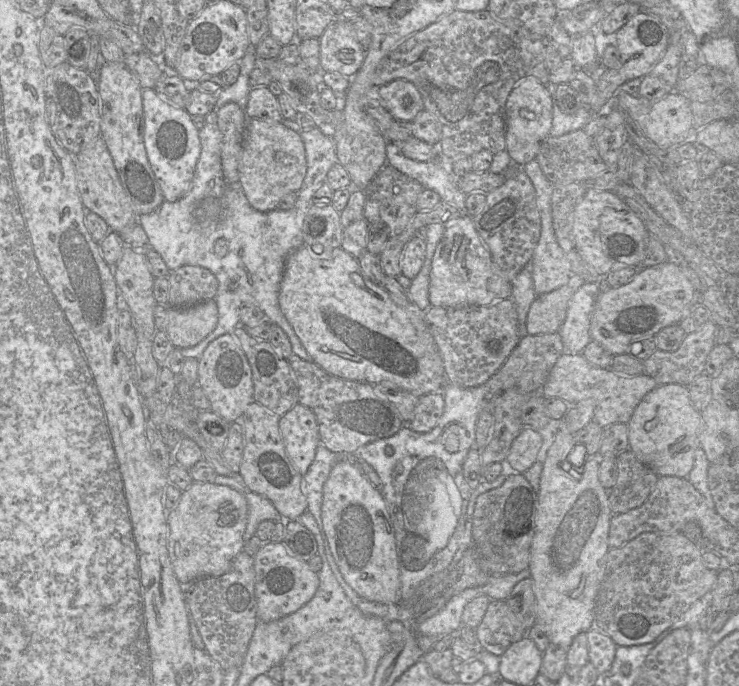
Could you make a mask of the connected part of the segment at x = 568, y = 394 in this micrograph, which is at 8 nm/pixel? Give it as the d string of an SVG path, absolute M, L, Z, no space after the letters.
M563 353L550 371L541 395L545 398L560 398L569 406L592 399L595 405L592 421L605 429L615 423L627 424L642 398L657 386L656 381L645 373L620 375L611 368L599 368L590 364L582 354Z

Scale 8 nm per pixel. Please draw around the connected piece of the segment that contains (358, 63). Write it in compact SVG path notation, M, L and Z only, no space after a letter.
M348 21L331 22L318 38L323 72L339 72L353 77L363 64L365 51Z

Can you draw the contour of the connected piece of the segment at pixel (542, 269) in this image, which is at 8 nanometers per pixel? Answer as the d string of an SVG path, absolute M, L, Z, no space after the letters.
M535 159L526 163L521 168L534 186L536 192L536 205L538 207L541 220L540 238L530 260L534 290L537 296L539 296L566 285L572 276L572 271L567 257L556 240L553 228L551 210L553 185L547 180Z

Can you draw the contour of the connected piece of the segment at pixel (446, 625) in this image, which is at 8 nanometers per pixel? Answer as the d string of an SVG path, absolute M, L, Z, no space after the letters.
M473 587L453 596L437 614L418 624L417 633L424 637L457 633L463 625L464 607L480 595L483 595L482 588Z

